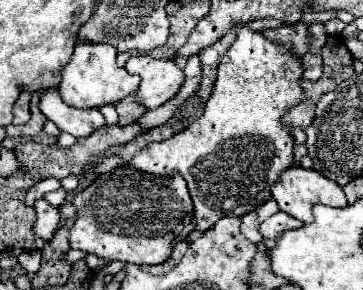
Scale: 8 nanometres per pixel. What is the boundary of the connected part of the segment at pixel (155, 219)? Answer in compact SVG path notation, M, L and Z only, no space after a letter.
M121 166L121 170L97 176L97 180L89 188L85 188L73 198L73 206L77 208L77 216L69 230L71 248L95 254L107 262L119 260L119 262L133 262L137 266L163 264L171 256L173 238L193 220L191 198L187 192L187 184L181 176L155 178L151 174L133 170L131 166Z

